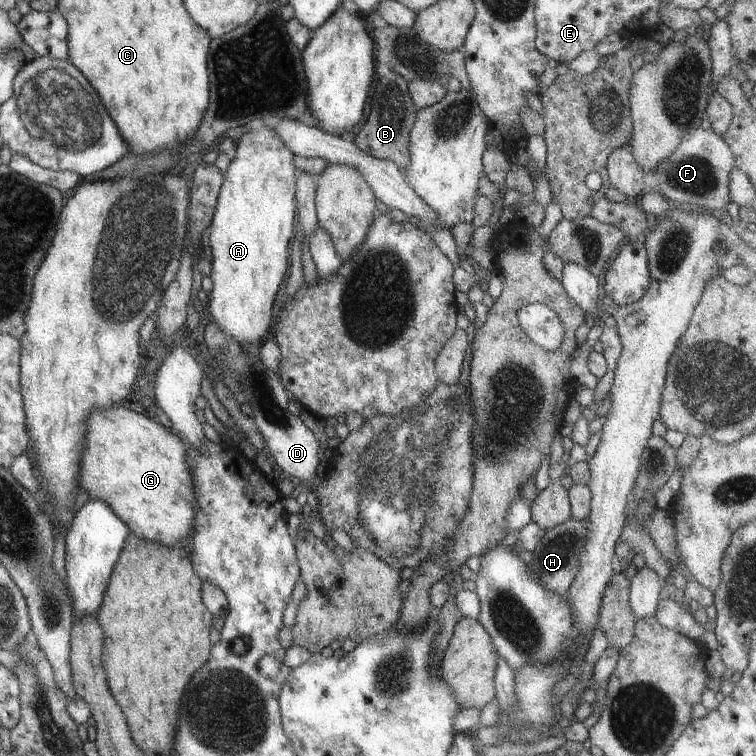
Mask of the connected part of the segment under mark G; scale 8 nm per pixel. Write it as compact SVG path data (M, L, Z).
M111 405L109 408L93 409L86 418L86 431L84 434L83 452L80 458L80 467L78 470L78 486L87 492L88 500L101 501L121 519L121 522L129 528L137 538L155 541L161 543L164 547L171 545L180 545L181 538L190 537L192 524L196 513L196 504L192 486L192 476L190 475L188 465L186 464L187 444L182 444L181 440L175 436L171 429L166 429L157 421L152 421L149 417L141 415L135 411L130 411L123 406Z

